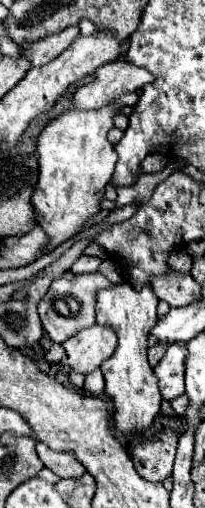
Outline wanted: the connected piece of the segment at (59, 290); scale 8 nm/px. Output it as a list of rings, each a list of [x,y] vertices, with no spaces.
[[[66,271],[58,279],[54,279],[48,293],[42,297],[42,301],[38,305],[42,327],[48,333],[48,337],[54,343],[64,343],[68,337],[76,335],[80,329],[92,327],[96,323],[96,315],[94,315],[96,293],[100,289],[108,289],[108,287],[112,287],[112,283],[98,271],[96,273],[80,273],[80,275]]]

